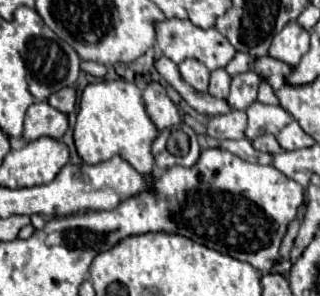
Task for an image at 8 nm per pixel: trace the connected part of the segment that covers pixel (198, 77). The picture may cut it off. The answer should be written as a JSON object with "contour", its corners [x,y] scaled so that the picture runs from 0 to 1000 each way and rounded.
{"contour":[[[578,199],[572,213],[559,213],[559,247],[572,260],[578,280],[591,280],[603,301],[641,314],[647,307],[647,287],[653,287],[653,233],[622,213],[616,199]]]}

